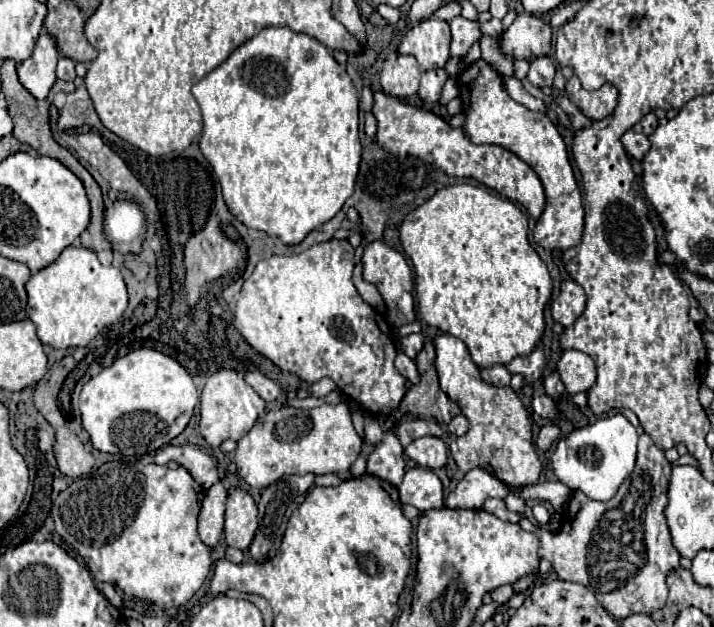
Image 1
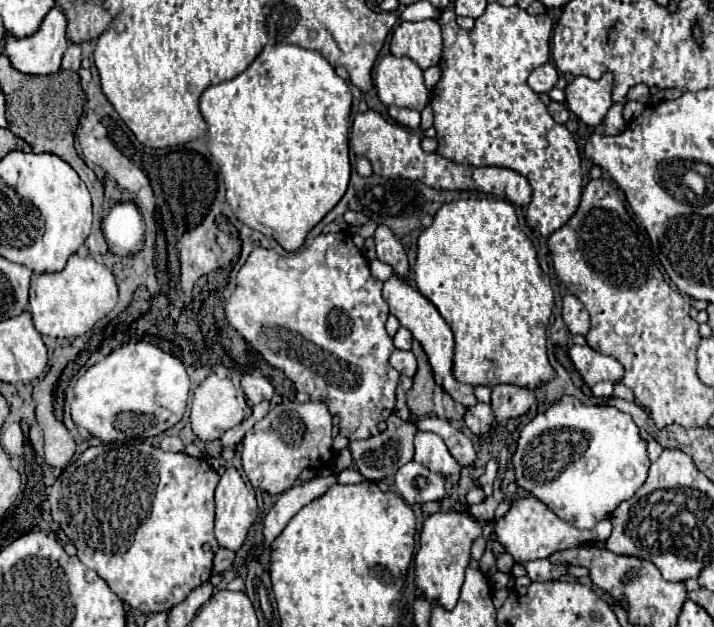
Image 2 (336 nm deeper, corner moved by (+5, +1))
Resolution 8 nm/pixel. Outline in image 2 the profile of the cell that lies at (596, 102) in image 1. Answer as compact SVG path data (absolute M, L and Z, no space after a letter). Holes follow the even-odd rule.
M612 73L592 81L588 77L576 77L566 89L566 105L586 125L600 125L608 109L612 107Z

